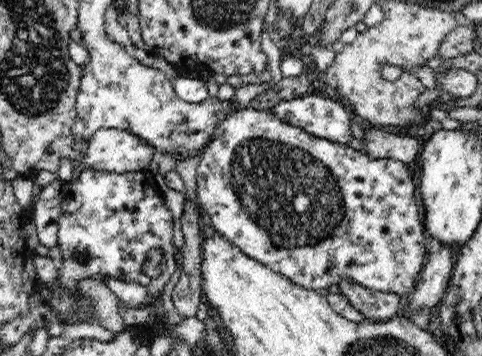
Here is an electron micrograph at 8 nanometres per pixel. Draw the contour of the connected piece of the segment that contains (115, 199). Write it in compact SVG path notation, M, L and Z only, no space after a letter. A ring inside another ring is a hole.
M90 167L80 171L71 183L70 200L64 200L64 204L61 204L64 210L61 210L57 221L57 246L61 248L62 259L53 290L59 290L69 298L86 304L85 298L90 296L79 292L78 281L88 277L104 283L103 276L109 276L146 286L152 299L143 307L144 310L154 312L152 307L157 296L162 293L170 276L176 272L176 261L172 242L174 218L162 201L152 173L148 170L109 173ZM150 250L160 250L162 254L156 260L164 264L143 264L144 260L150 260ZM76 252L87 252L84 266L80 265Z

